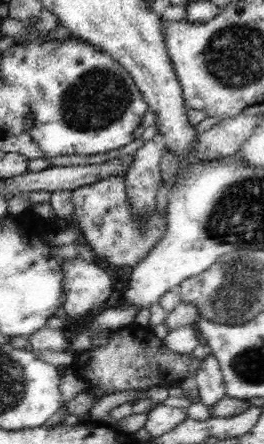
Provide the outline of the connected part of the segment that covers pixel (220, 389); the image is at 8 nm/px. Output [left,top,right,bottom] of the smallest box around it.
[195,354,226,408]

